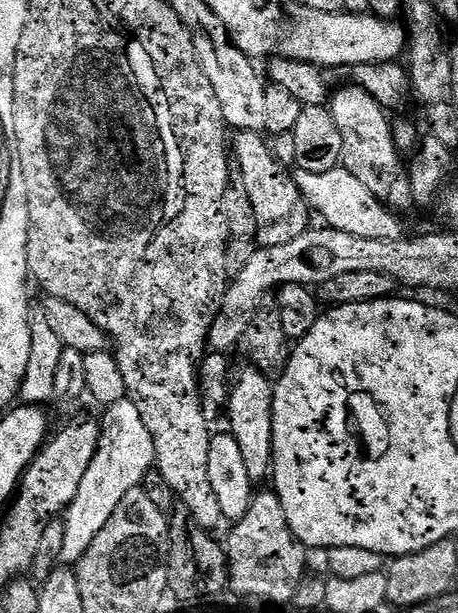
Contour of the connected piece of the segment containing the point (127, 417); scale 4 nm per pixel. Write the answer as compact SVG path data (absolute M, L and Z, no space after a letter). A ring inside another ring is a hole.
M121 400L108 406L104 413L105 418L99 421L101 434L95 459L91 459L91 467L87 467L87 475L83 475L83 483L79 483L75 499L63 514L66 535L61 560L69 567L81 562L91 543L95 543L95 535L107 527L107 519L111 519L111 515L115 515L115 507L123 503L123 495L144 482L157 459L153 436L151 431L147 431L147 423L143 423L136 401Z

